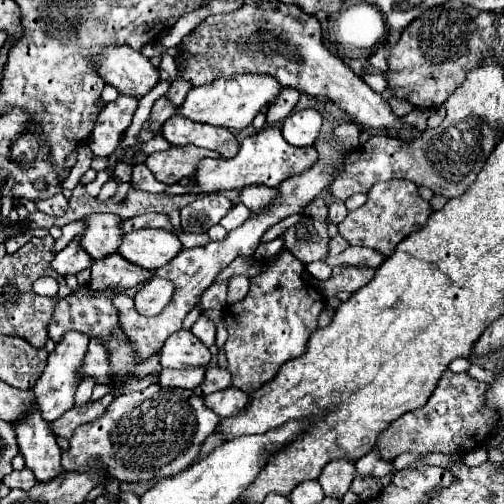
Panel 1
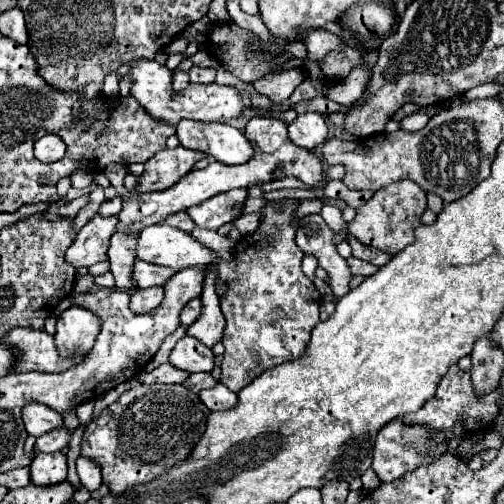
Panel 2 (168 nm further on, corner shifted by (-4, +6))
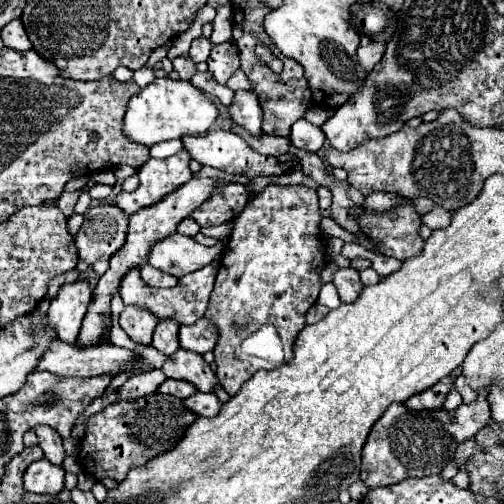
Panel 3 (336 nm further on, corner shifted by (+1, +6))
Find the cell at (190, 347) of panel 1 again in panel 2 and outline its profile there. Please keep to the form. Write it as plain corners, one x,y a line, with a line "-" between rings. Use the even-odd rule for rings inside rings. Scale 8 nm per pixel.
185,335
183,339
177,341
175,349
171,351
169,363
177,369
183,369
187,373
211,373
213,369
213,353
209,347
205,347
201,341
195,337

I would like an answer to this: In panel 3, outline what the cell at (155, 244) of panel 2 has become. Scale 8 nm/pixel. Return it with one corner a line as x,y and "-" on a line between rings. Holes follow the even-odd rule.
174,233
170,237
164,237
156,241
156,245
148,251
148,263
164,273
170,273
174,277
184,277
192,271
198,271
206,267
208,263
214,263
220,259
224,251
224,243
218,241
214,247
204,247
196,243
192,237

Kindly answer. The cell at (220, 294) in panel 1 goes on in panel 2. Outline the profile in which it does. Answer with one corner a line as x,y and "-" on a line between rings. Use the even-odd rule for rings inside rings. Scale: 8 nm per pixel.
197,297
197,299
189,301
189,305
185,305
185,309
181,311
181,321
179,323
187,329
199,317
199,313
201,313
201,299

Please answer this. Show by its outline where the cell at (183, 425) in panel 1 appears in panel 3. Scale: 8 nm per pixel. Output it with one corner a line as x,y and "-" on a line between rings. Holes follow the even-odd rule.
156,391
132,401
120,399
88,419
86,435
80,443
80,465
96,479
110,477
120,483
130,469
142,467
156,455
174,449
196,417
198,415
186,409
184,401
176,395

